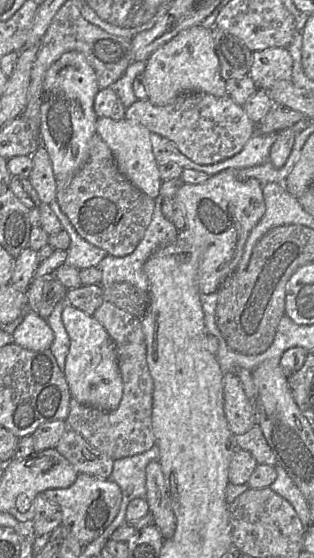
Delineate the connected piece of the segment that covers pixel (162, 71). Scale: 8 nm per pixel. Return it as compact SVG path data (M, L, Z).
M201 24L182 30L157 48L146 60L143 75L148 100L157 106L166 106L183 93L203 92L216 97L227 95L214 48L212 28Z

